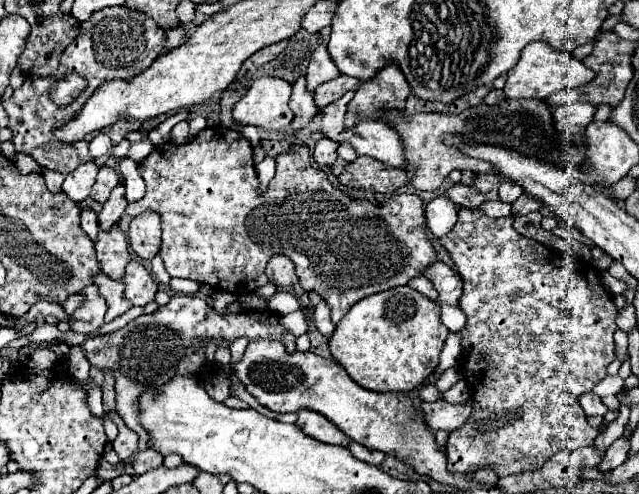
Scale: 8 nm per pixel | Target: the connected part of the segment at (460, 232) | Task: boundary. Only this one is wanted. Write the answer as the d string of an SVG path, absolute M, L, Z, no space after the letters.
M459 209L455 227L441 243L463 277L459 307L467 315L467 325L461 329L461 345L467 355L461 371L477 399L473 417L461 429L449 433L445 445L447 469L467 475L489 467L499 477L507 477L537 471L559 451L591 447L599 431L589 427L579 395L591 391L607 375L607 365L615 359L613 333L617 331L613 323L617 307L603 289L597 269L589 261L557 255L549 247L519 235L513 229L511 215L491 219L477 209Z

